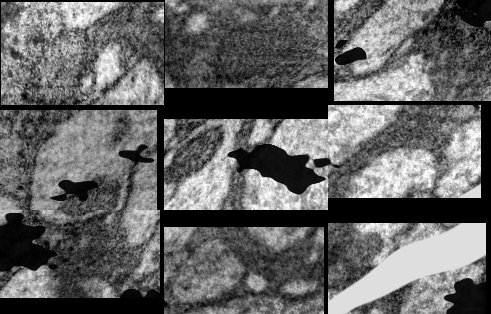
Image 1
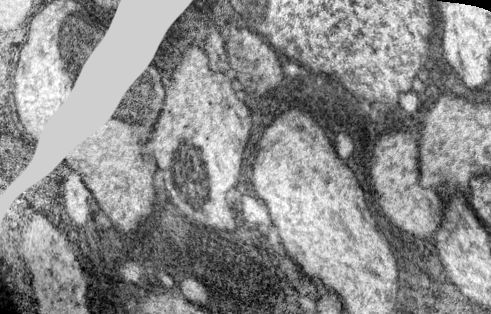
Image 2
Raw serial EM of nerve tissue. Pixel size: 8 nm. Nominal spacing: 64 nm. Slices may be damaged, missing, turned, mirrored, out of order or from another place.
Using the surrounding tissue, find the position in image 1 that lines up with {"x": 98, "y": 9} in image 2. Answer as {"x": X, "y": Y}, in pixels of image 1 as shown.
{"x": 88, "y": 222}

